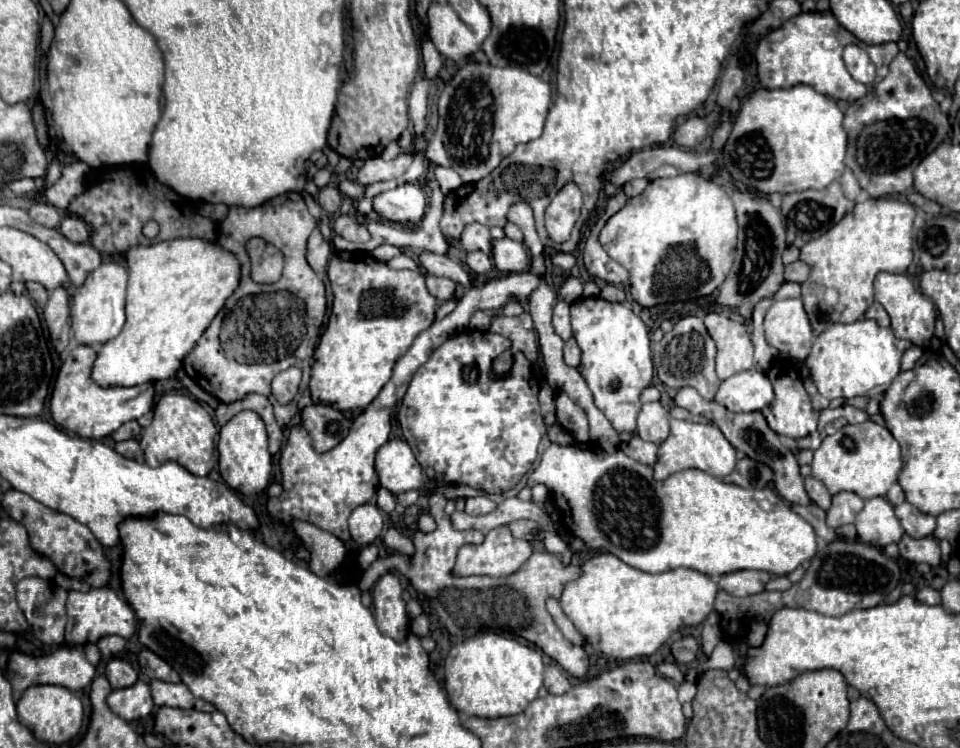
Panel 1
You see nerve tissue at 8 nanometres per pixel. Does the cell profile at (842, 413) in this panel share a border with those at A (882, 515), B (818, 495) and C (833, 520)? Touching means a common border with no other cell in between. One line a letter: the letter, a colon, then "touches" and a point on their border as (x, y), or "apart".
A: apart
B: apart
C: apart

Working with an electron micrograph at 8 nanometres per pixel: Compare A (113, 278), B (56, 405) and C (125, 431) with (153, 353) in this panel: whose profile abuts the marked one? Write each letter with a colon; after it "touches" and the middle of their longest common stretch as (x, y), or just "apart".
A: touches (124, 307)
B: touches (112, 386)
C: apart

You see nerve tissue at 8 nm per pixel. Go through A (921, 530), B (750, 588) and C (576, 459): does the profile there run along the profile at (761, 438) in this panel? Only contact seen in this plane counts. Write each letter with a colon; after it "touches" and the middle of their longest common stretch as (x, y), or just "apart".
A: apart
B: apart
C: touches (780, 496)

